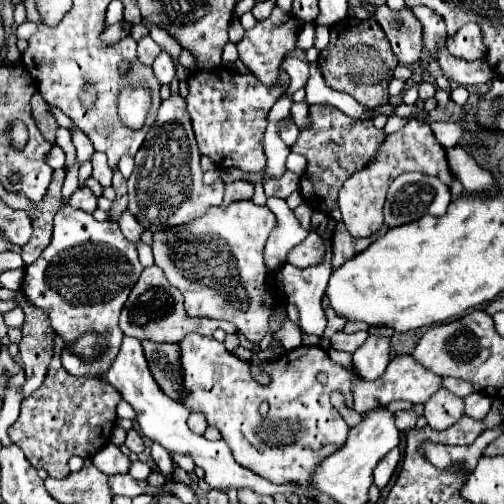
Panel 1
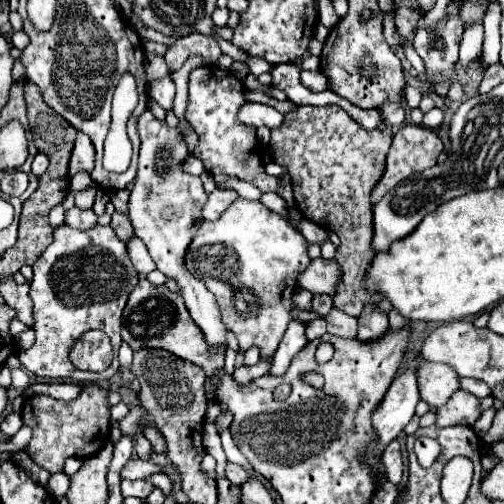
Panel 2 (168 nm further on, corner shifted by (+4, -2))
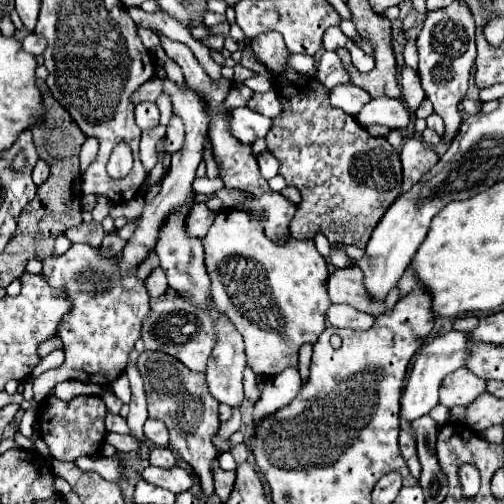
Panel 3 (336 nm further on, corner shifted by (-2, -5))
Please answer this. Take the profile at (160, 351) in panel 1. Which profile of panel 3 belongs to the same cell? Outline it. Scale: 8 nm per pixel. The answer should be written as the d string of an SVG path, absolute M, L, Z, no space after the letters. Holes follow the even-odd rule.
M146 350L138 358L140 374L144 378L146 398L148 398L148 418L162 420L170 430L170 448L176 450L196 472L206 496L214 494L212 486L212 460L218 452L212 444L212 436L218 432L218 402L208 394L204 374L186 368L174 356L164 352Z

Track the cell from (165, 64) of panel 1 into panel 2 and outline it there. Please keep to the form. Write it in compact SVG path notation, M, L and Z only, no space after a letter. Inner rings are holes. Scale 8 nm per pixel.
M170 75L154 79L148 83L148 93L154 101L158 101L166 111L172 109L172 101L174 101L174 81L170 79Z

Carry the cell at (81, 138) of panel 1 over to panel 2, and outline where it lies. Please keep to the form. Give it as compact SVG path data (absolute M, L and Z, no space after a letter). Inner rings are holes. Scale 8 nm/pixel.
M80 171L80 173L76 173L72 179L70 179L70 189L72 191L80 191L80 189L84 189L84 187L88 187L88 185L92 185L94 181L90 179L90 173L86 173L86 171Z

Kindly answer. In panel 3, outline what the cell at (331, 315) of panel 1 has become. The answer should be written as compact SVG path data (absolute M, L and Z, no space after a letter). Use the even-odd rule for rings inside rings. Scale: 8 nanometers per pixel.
M266 32L252 38L252 48L260 64L268 68L274 80L274 88L278 92L282 112L272 118L272 128L266 134L268 152L272 152L280 162L280 174L284 176L288 186L296 186L302 194L302 202L298 204L298 212L290 224L290 234L294 240L312 240L318 232L324 234L330 244L366 244L370 240L372 230L384 216L384 212L392 206L392 202L400 196L402 190L402 164L398 152L386 142L386 138L372 138L366 130L356 122L354 116L344 114L344 110L334 108L330 104L330 90L320 84L314 76L298 74L288 66L290 52L276 32Z

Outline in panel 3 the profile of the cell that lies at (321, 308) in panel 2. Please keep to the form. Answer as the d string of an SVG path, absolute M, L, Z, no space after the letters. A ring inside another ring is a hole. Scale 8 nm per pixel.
M222 210L216 214L216 220L208 232L208 236L204 238L204 250L206 250L206 270L210 276L210 298L212 304L220 310L226 312L226 318L236 326L236 330L240 332L242 340L244 340L244 350L246 350L246 358L248 358L248 366L252 368L254 374L262 376L262 378L272 378L278 376L284 368L298 368L298 350L304 344L314 344L318 340L318 336L324 332L326 328L326 310L332 304L328 298L328 290L326 290L326 280L328 280L328 268L326 268L326 260L318 254L314 242L296 242L294 238L288 238L282 244L272 244L264 232L260 230L260 218L252 218L252 214L244 212L244 210Z

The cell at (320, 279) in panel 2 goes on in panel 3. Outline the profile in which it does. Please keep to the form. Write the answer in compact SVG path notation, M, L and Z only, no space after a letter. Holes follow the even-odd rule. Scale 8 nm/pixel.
M358 266L336 270L328 278L328 294L334 304L350 304L356 310L368 312L372 316L384 314L388 308L384 302L376 302L366 286L364 286L364 274Z

